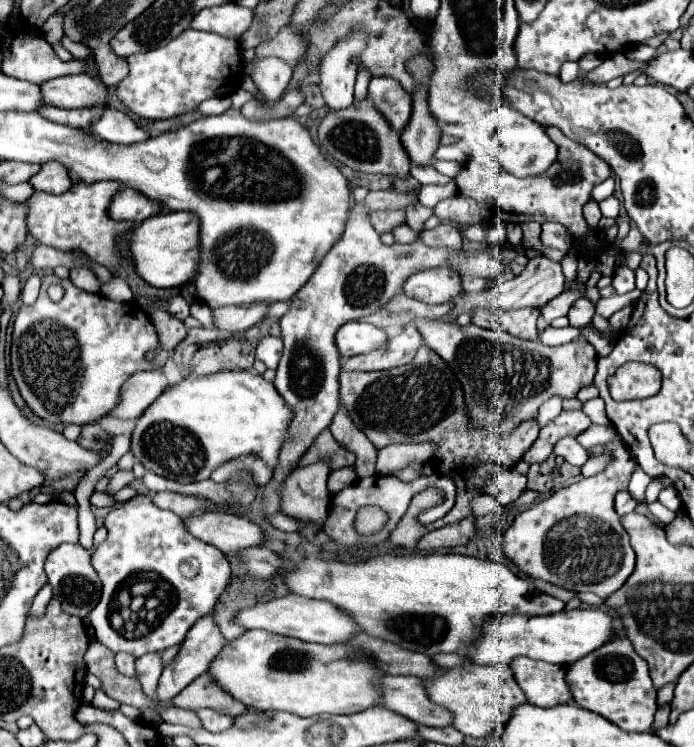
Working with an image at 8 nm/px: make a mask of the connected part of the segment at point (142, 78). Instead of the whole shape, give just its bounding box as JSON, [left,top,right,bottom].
[116,29,242,119]

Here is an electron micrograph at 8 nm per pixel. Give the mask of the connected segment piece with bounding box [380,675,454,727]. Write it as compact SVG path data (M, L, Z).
M384 677L380 679L384 707L396 711L418 725L448 727L452 725L452 713L430 701L424 681L420 677Z

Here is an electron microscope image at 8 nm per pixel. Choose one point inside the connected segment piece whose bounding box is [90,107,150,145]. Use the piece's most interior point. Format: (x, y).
(116, 127)

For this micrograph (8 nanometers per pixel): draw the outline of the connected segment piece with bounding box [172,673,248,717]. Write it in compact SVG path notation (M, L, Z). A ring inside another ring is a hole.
M210 673L200 675L192 685L188 685L184 691L180 691L172 703L182 709L200 709L200 707L210 707L214 711L220 711L230 717L238 717L248 711L248 707L236 699L228 691L224 691Z

